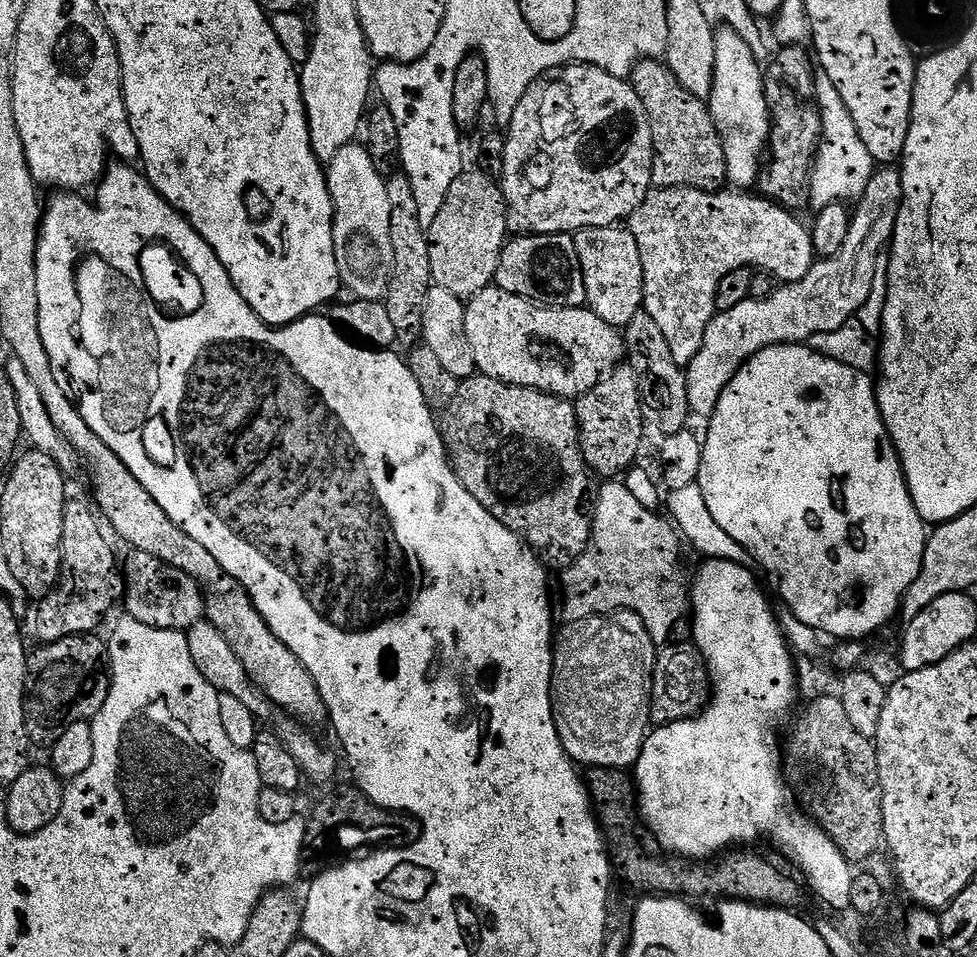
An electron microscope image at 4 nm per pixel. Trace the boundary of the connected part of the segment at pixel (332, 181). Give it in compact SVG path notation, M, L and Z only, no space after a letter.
M358 142L342 146L332 160L327 161L328 189L332 195L332 241L336 255L335 275L352 291L358 300L383 301L388 294L390 278L394 270L394 246L390 242L390 194L386 194L388 181L374 166L370 154Z

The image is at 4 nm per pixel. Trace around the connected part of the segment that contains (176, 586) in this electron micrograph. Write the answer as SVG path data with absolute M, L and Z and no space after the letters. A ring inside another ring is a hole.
M133 551L132 557L128 561L123 561L122 576L128 580L128 597L125 598L124 604L127 615L131 619L142 618L142 623L151 628L169 628L175 632L184 632L192 628L195 624L201 623L205 619L205 601L206 592L201 588L201 584L194 578L187 576L182 570L174 569L168 564L163 564L158 558L150 554ZM148 592L152 592L150 598L154 598L154 604L160 606L144 606L144 596L148 598ZM142 608L142 610L136 610ZM148 612L160 614L160 618L166 618L166 622L146 622Z

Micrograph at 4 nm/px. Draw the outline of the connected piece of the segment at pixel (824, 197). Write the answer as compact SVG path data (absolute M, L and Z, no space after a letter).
M823 74L816 76L816 103L820 106L822 134L816 163L812 166L812 181L808 184L808 199L811 207L819 210L831 204L859 201L870 178L878 171L878 165L870 150L866 150L862 138L858 138L858 126L854 126L854 118L850 118L842 94L838 94L834 82Z

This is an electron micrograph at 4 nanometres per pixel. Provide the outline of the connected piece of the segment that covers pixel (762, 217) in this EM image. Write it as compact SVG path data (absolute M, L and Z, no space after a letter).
M656 188L634 210L626 221L626 227L638 242L638 254L642 254L644 275L643 309L654 318L669 343L674 362L687 366L702 350L702 338L706 338L706 326L716 317L718 282L739 268L751 268L768 272L777 281L793 284L810 274L818 257L812 245L812 234L807 223L795 220L789 209L759 195L741 194L739 191L721 190L703 192L697 188Z

